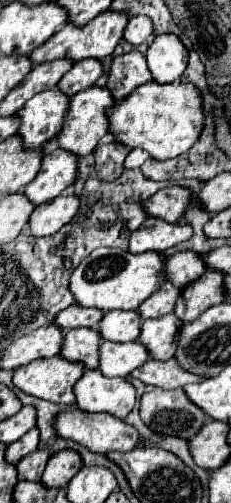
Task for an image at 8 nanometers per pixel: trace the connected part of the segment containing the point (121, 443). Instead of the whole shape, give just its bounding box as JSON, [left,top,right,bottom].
[53,409,139,453]

